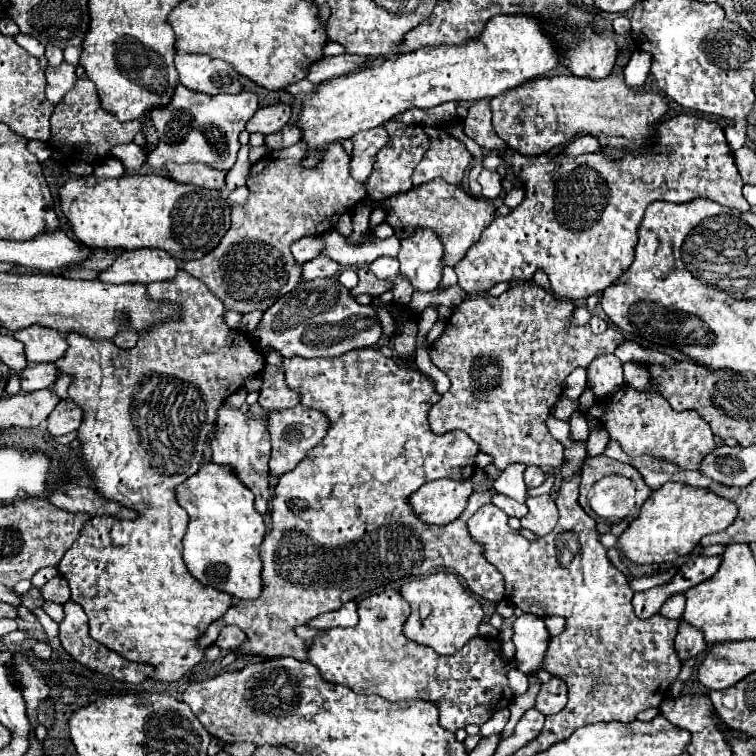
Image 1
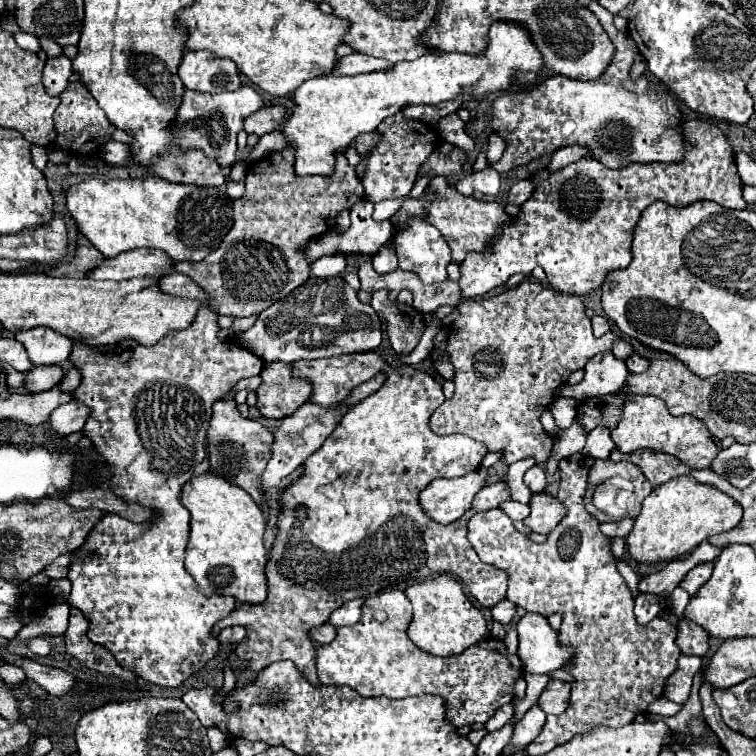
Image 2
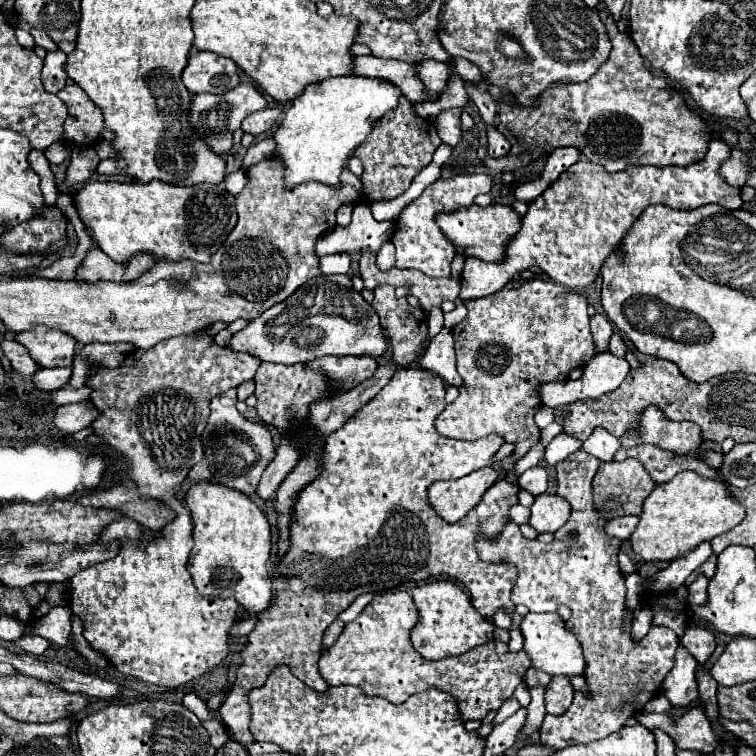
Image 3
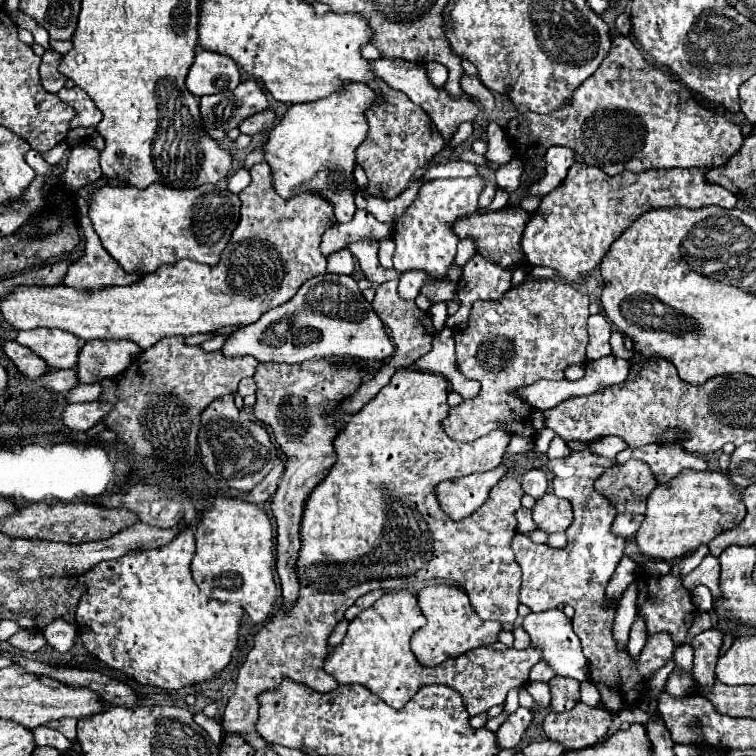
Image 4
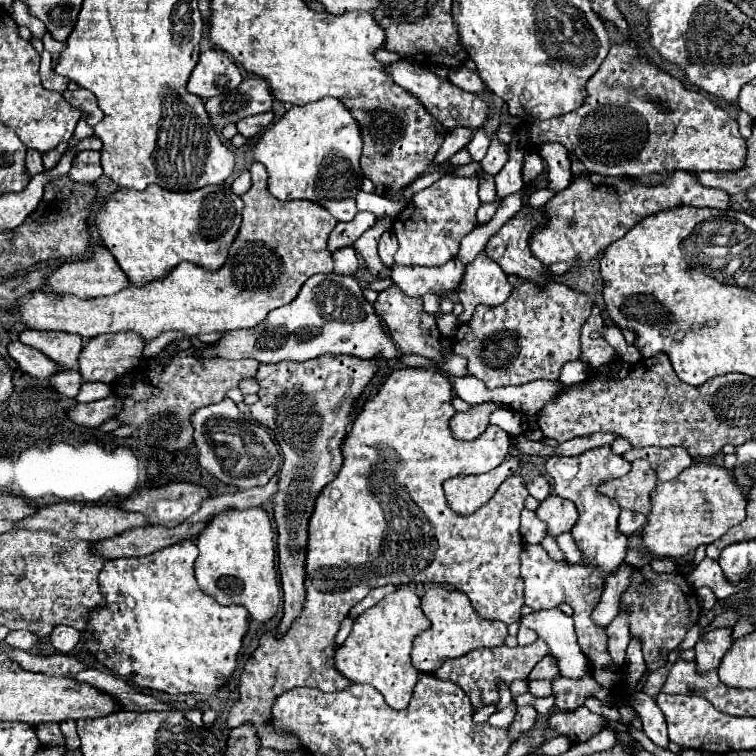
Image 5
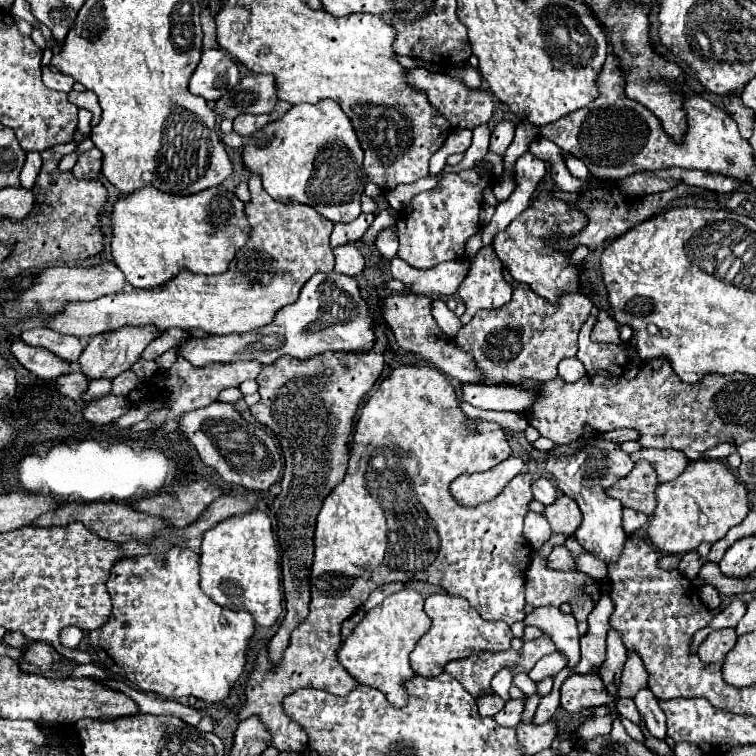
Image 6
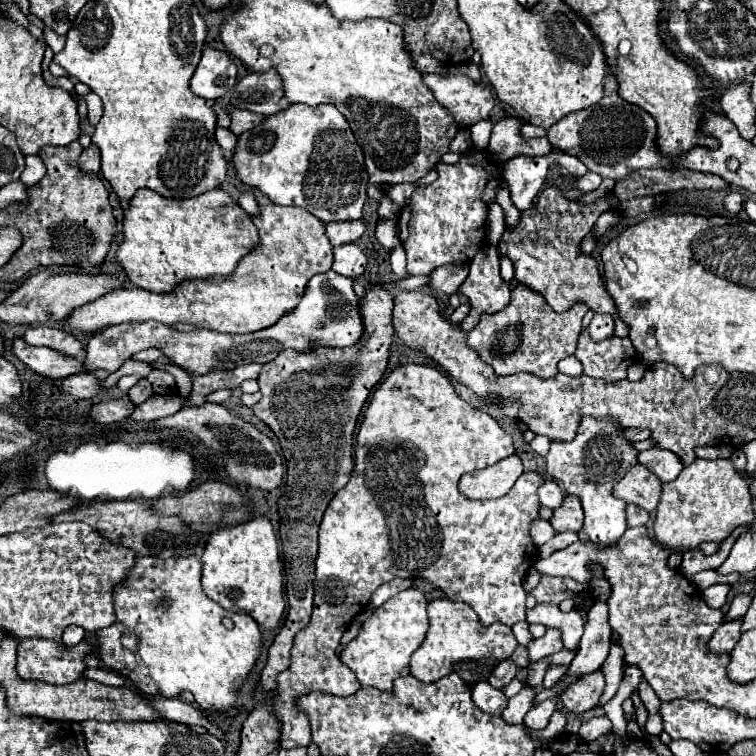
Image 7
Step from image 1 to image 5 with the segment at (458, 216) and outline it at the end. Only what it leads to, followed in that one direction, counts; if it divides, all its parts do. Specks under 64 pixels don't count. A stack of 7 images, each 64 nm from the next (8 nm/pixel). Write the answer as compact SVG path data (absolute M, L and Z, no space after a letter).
M522 206L522 210L512 216L510 220L506 220L502 224L502 228L488 240L484 252L488 254L488 258L492 258L494 262L500 264L500 268L506 272L506 274L516 274L520 278L526 278L526 280L532 280L532 282L540 282L540 284L546 284L550 280L550 274L546 270L544 264L540 264L540 260L536 260L528 248L528 236L532 232L532 228L544 224L544 210L534 210L530 206Z

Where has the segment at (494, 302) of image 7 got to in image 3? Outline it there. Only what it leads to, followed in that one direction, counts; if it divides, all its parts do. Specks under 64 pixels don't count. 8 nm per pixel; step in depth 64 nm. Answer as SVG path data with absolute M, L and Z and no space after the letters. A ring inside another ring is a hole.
M712 132L708 152L690 166L628 166L622 172L610 174L600 168L600 164L584 160L572 164L570 170L562 172L560 178L542 192L542 196L528 202L528 212L522 218L520 232L508 240L502 262L466 258L462 270L464 278L460 276L460 298L476 300L490 296L502 290L502 286L518 272L536 266L556 284L570 290L582 290L598 278L606 258L620 252L624 234L650 204L670 204L670 208L678 210L690 210L710 202L728 210L742 208L744 202L740 198L740 188L730 186L720 174L720 164L730 158L730 152L730 146ZM458 303L455 309L444 314L444 327L452 329L454 324L461 322L467 315L467 308L462 303Z

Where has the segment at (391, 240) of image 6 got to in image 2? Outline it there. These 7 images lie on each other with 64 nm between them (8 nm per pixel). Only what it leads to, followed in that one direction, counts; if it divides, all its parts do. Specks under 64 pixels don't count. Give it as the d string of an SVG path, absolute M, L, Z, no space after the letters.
M380 252L380 256L374 256L372 258L372 266L378 274L388 274L392 272L394 268L398 268L398 260L396 260L396 254L394 252Z

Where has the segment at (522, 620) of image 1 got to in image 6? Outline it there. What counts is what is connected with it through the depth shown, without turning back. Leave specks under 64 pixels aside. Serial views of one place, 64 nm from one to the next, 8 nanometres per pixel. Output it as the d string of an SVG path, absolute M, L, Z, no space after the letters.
M544 606L534 608L526 618L524 624L536 626L542 630L544 636L548 636L556 650L566 656L568 668L576 668L580 662L580 644L578 644L578 630L576 620L570 614L562 614L558 608Z

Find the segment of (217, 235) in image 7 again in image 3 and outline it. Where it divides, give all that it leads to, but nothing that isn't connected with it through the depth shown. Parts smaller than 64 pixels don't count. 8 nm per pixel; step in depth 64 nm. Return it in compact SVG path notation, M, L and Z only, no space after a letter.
M162 180L142 182L86 182L74 194L74 206L80 220L90 230L92 240L98 248L116 262L126 262L136 252L152 252L160 260L194 260L208 262L210 256L222 246L226 236L236 226L236 206L234 196L220 186L172 186Z

